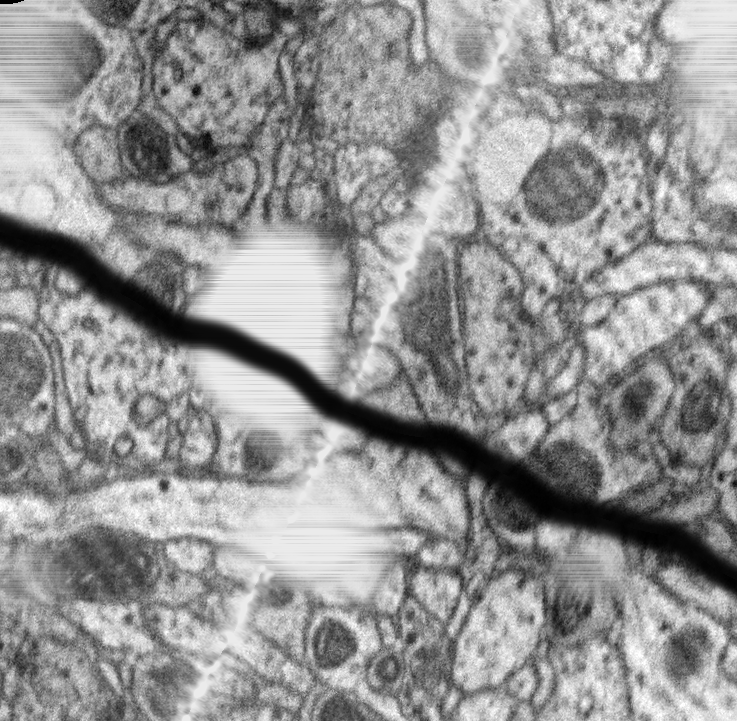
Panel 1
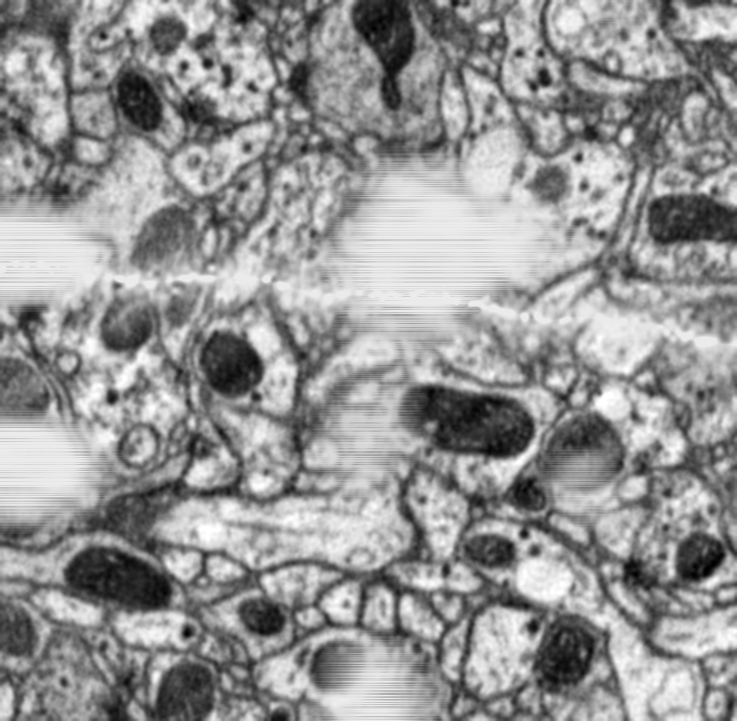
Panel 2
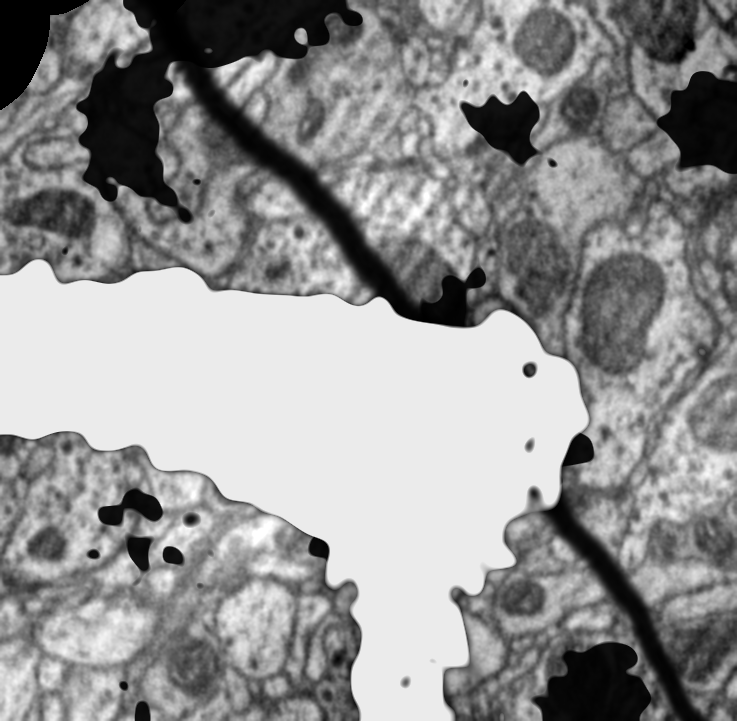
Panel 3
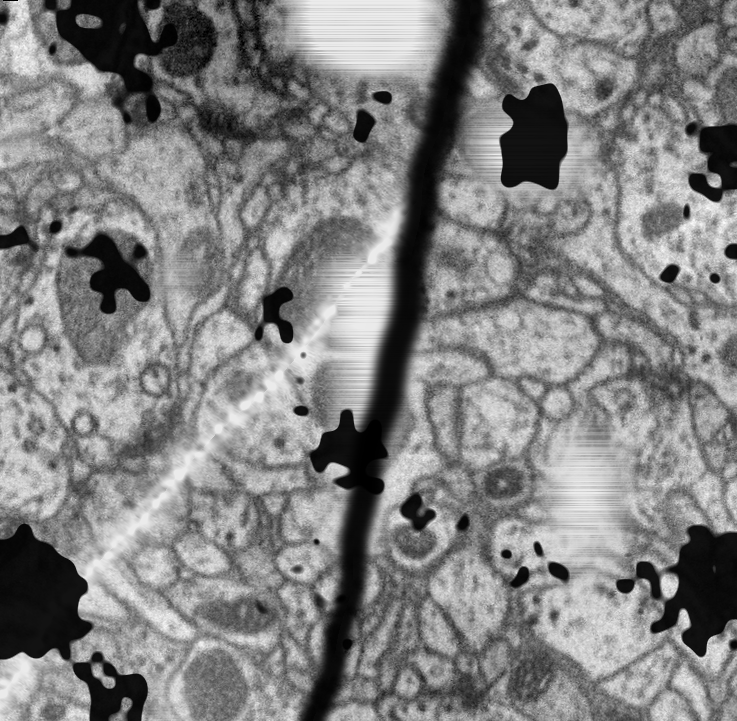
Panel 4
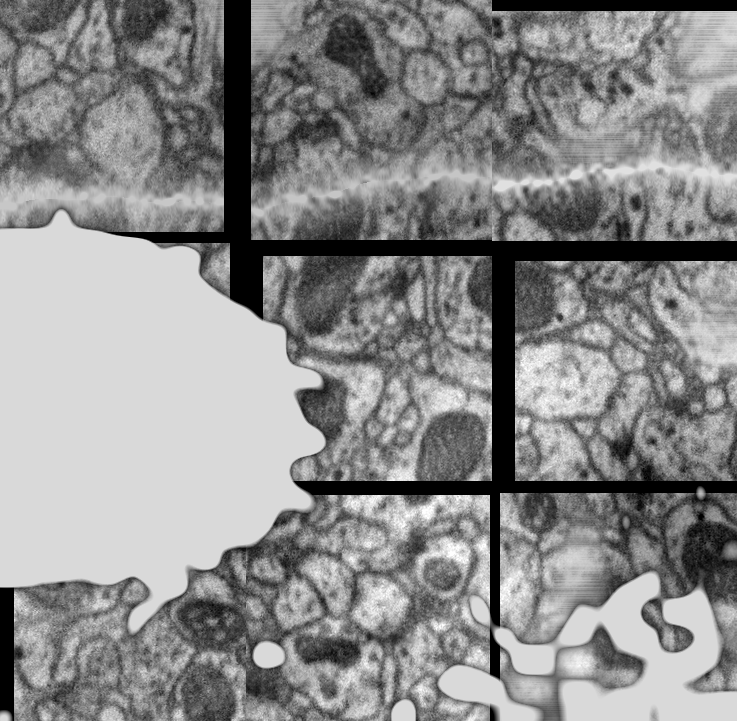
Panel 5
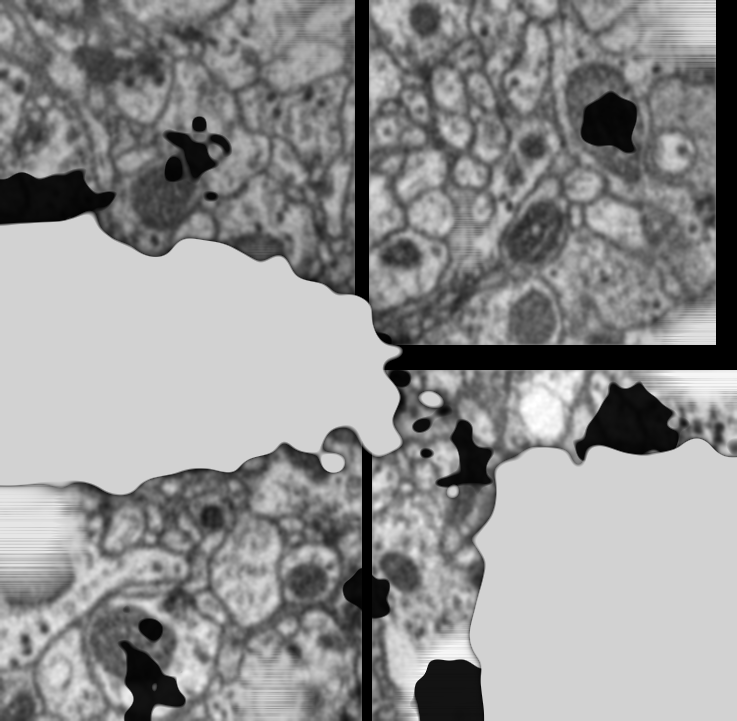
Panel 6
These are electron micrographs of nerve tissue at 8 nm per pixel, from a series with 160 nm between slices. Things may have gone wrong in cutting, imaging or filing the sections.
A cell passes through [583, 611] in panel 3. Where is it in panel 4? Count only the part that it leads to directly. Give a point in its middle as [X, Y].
[116, 574]

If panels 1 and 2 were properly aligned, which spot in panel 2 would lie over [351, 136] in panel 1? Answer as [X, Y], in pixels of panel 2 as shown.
[350, 109]

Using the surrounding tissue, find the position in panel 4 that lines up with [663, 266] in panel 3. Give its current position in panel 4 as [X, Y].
[70, 267]

